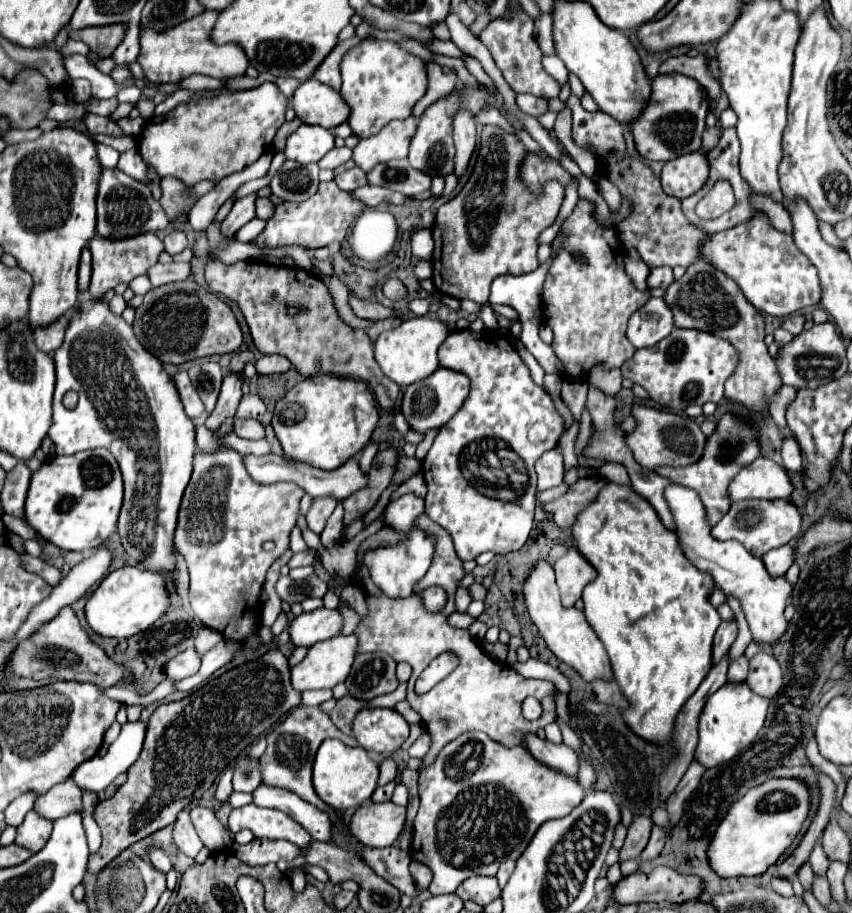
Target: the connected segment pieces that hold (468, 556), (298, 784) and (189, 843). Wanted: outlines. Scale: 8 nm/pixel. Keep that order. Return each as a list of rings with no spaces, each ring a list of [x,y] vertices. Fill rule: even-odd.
[[[453,330],[439,346],[439,364],[465,372],[471,378],[471,392],[461,410],[439,430],[423,460],[423,474],[429,488],[425,496],[425,514],[451,534],[455,552],[463,562],[475,560],[481,552],[515,552],[527,542],[533,528],[537,494],[535,462],[543,452],[557,446],[565,420],[557,412],[551,396],[531,380],[515,346],[499,332],[483,330],[475,334],[471,330]],[[485,452],[495,452],[499,464],[491,464],[485,458]]]
[[[297,706],[289,712],[287,720],[283,724],[279,724],[275,730],[271,730],[267,734],[267,750],[261,756],[261,776],[263,782],[269,786],[279,786],[285,790],[295,792],[299,798],[303,798],[305,802],[311,802],[313,806],[325,810],[331,820],[335,820],[335,814],[331,808],[327,808],[323,804],[323,800],[317,798],[313,784],[311,784],[311,768],[313,768],[313,760],[315,760],[315,752],[321,746],[323,740],[327,738],[341,738],[341,742],[345,742],[347,746],[353,746],[353,742],[357,742],[355,738],[343,734],[325,712],[321,712],[317,706]]]
[[[183,810],[179,816],[177,816],[177,822],[175,822],[175,830],[173,830],[173,840],[177,844],[177,848],[187,854],[187,856],[197,856],[199,850],[203,848],[203,842],[199,840],[193,824],[191,824],[191,818],[189,818],[189,812]]]

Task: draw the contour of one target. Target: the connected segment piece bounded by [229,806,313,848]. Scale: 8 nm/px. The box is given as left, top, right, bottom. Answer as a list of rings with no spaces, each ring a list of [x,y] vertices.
[[[241,806],[235,808],[229,816],[229,830],[237,834],[239,830],[249,828],[257,838],[271,838],[271,840],[287,840],[299,848],[307,848],[313,838],[311,834],[289,818],[281,810],[259,808],[259,806]]]

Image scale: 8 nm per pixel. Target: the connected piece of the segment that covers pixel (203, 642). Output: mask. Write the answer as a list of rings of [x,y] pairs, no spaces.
[[[201,628],[199,634],[197,634],[197,638],[195,638],[195,650],[203,656],[203,654],[207,654],[213,646],[217,646],[219,640],[221,640],[221,634],[217,634],[215,630],[205,630],[205,628]]]

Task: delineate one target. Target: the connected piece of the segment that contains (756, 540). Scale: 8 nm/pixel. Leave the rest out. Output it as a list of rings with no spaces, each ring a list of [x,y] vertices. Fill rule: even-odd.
[[[741,500],[731,504],[731,510],[721,518],[721,522],[711,530],[715,540],[737,540],[751,554],[763,556],[765,552],[785,546],[797,538],[801,530],[801,510],[789,500]]]

